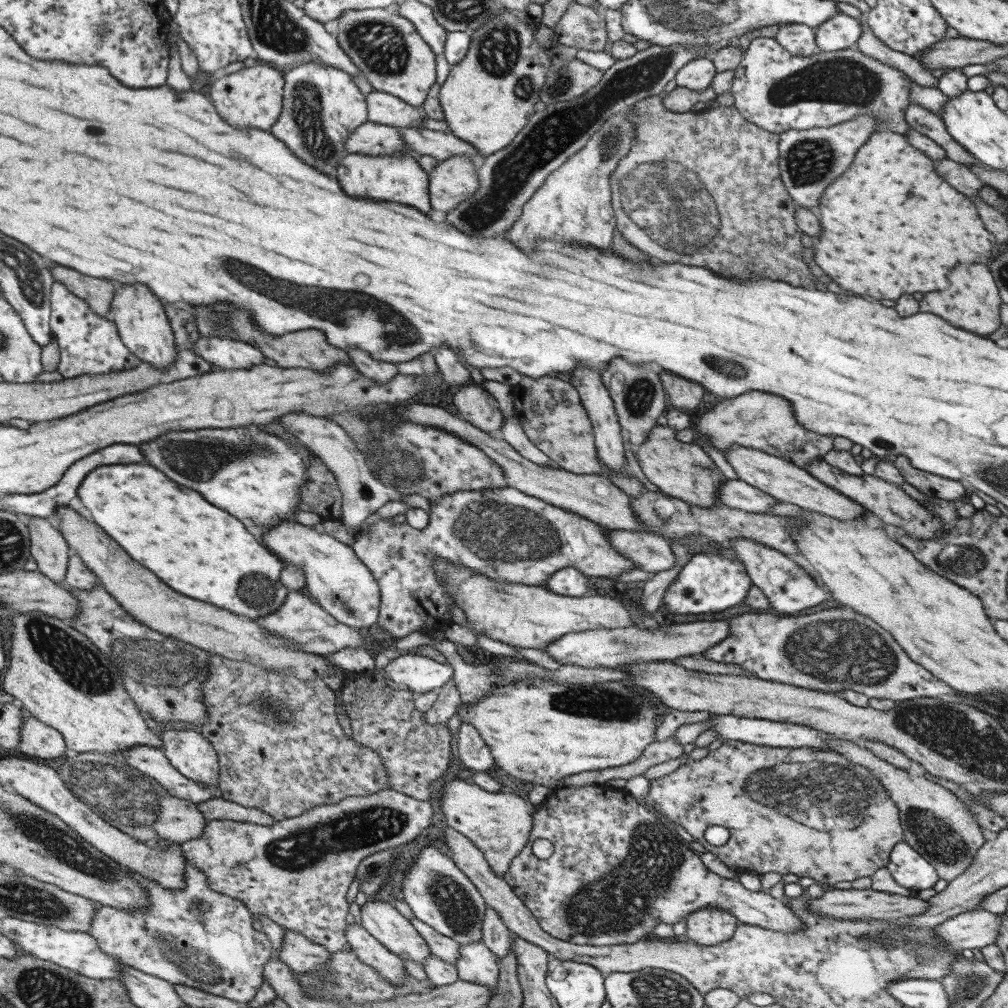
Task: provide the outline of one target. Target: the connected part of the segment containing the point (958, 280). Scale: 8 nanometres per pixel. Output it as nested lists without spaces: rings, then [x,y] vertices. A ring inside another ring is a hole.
[[[957,264],[949,270],[949,286],[939,294],[923,294],[919,300],[919,312],[931,312],[949,324],[985,337],[999,328],[998,313],[1001,299],[992,274],[983,264]]]

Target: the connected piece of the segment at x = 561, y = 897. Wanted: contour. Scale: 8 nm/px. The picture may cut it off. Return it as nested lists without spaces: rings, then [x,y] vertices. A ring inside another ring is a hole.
[[[607,784],[553,789],[547,798],[538,805],[536,811],[533,812],[533,826],[531,826],[531,832],[529,832],[529,840],[527,840],[525,846],[517,853],[517,856],[511,859],[509,868],[501,877],[510,886],[515,896],[529,909],[529,912],[535,917],[541,930],[552,936],[552,938],[557,938],[557,940],[563,940],[564,942],[571,942],[575,945],[608,946],[632,944],[651,937],[653,928],[659,922],[661,924],[673,925],[675,922],[683,921],[688,914],[697,912],[701,908],[725,910],[725,912],[733,914],[737,918],[738,923],[760,926],[763,929],[781,933],[792,934],[793,932],[798,932],[803,927],[801,920],[797,920],[793,916],[793,912],[789,908],[786,908],[781,899],[771,897],[765,890],[749,891],[738,880],[723,878],[722,876],[713,874],[713,872],[709,872],[703,866],[698,854],[690,848],[689,843],[680,839],[659,815],[647,808],[643,803],[635,801],[625,790],[615,789]],[[537,838],[545,838],[545,840],[549,840],[553,845],[553,852],[545,860],[541,860],[531,853],[531,844]]]

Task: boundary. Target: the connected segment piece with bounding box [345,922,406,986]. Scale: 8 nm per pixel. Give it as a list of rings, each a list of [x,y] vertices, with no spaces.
[[[349,924],[345,932],[350,951],[366,966],[369,966],[381,979],[393,986],[401,986],[406,972],[402,961],[372,938],[361,925]]]

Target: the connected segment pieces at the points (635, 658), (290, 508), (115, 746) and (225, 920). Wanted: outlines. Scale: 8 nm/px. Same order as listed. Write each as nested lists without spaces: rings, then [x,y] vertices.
[[[719,617],[713,621],[674,623],[651,630],[643,626],[627,625],[614,629],[595,629],[578,633],[567,633],[547,644],[543,651],[565,665],[581,667],[621,667],[633,662],[655,662],[684,656],[698,656],[709,646],[721,642],[729,634],[729,623]]]
[[[251,423],[230,429],[167,431],[137,447],[169,480],[197,490],[209,504],[236,520],[264,529],[294,520],[310,466],[307,447],[293,445]]]
[[[39,612],[19,613],[9,624],[9,664],[1,688],[32,716],[61,734],[69,753],[115,755],[133,746],[161,747],[159,731],[151,732],[145,725],[125,691],[116,663],[85,635],[68,622]]]
[[[185,861],[185,888],[169,890],[161,888],[157,882],[143,878],[141,874],[128,871],[147,893],[147,904],[139,910],[117,910],[111,906],[99,905],[93,914],[89,934],[96,941],[98,949],[114,958],[124,966],[141,973],[152,975],[172,985],[181,984],[208,994],[219,995],[234,1002],[248,1004],[259,990],[262,981],[263,964],[275,954],[265,934],[252,928],[249,910],[242,902],[229,898],[209,888],[205,874]]]

